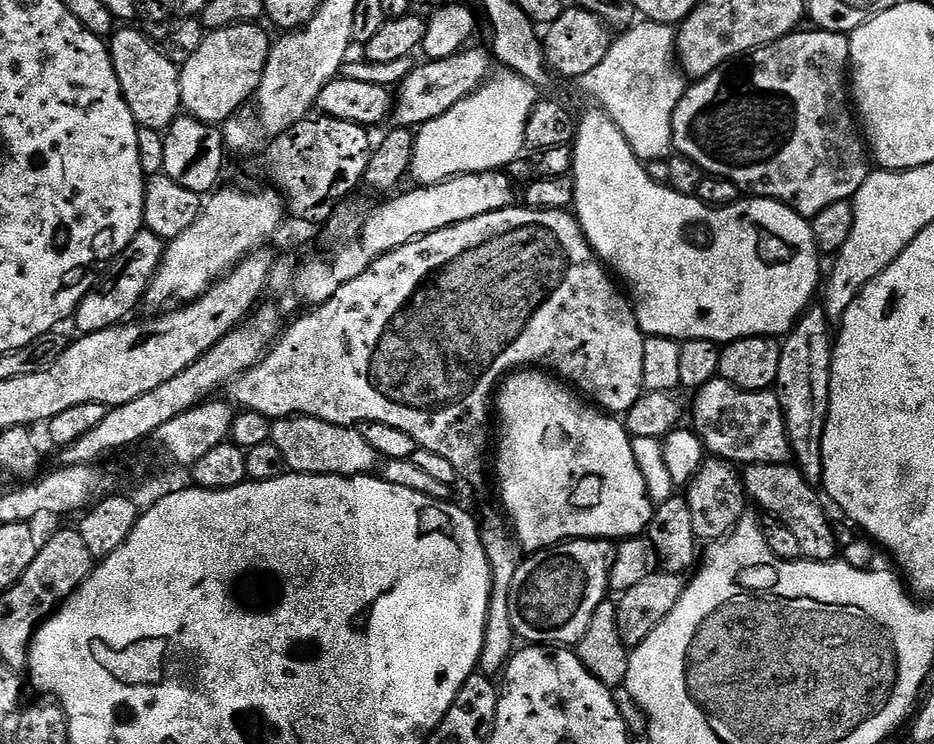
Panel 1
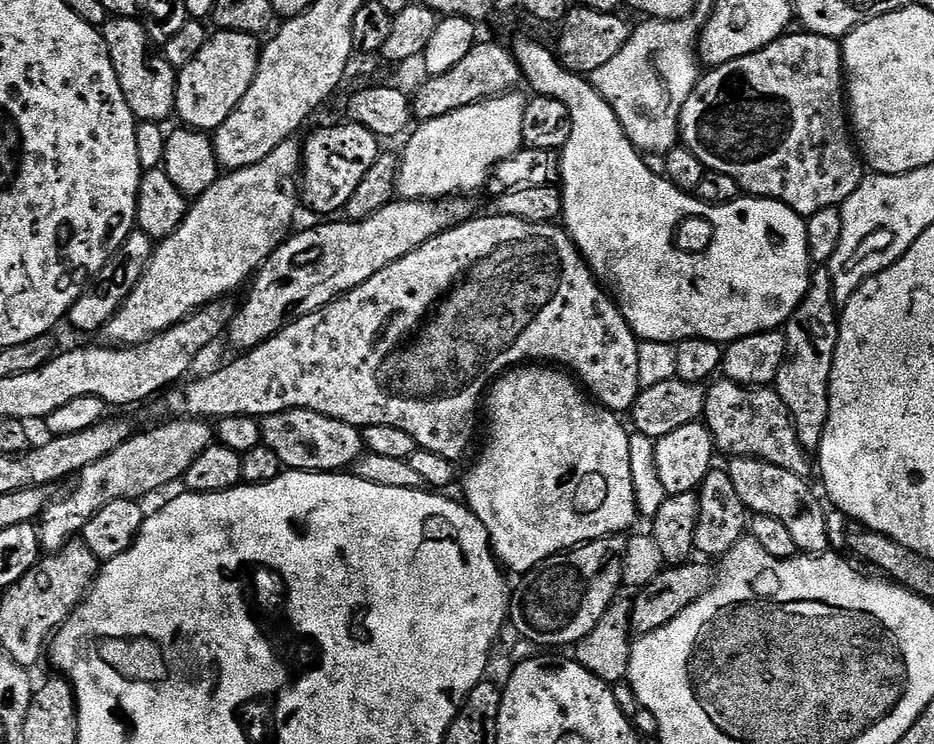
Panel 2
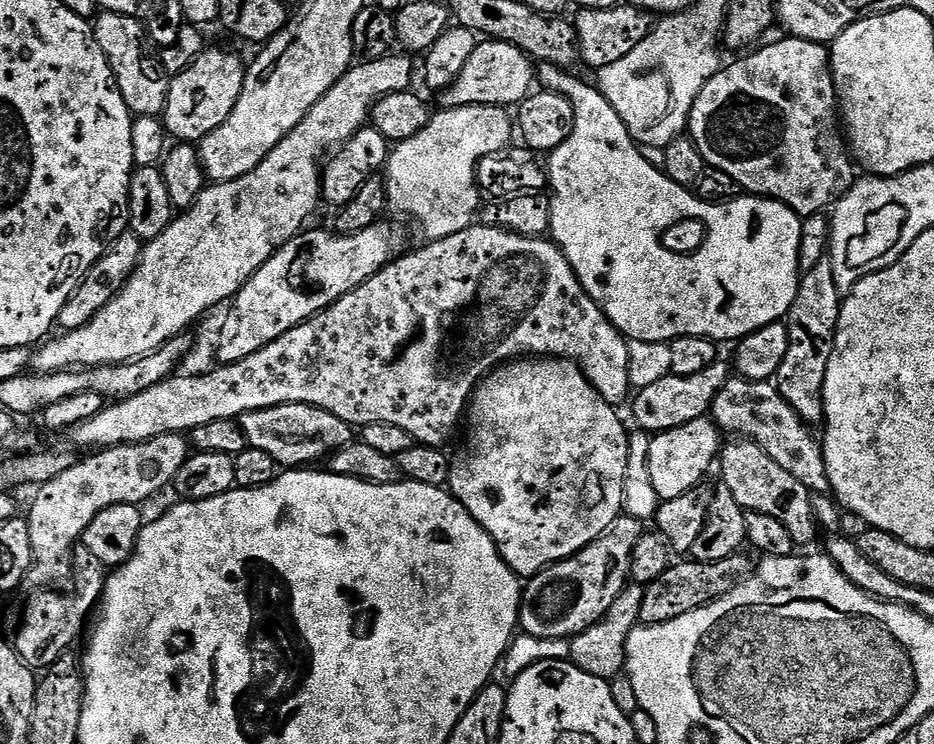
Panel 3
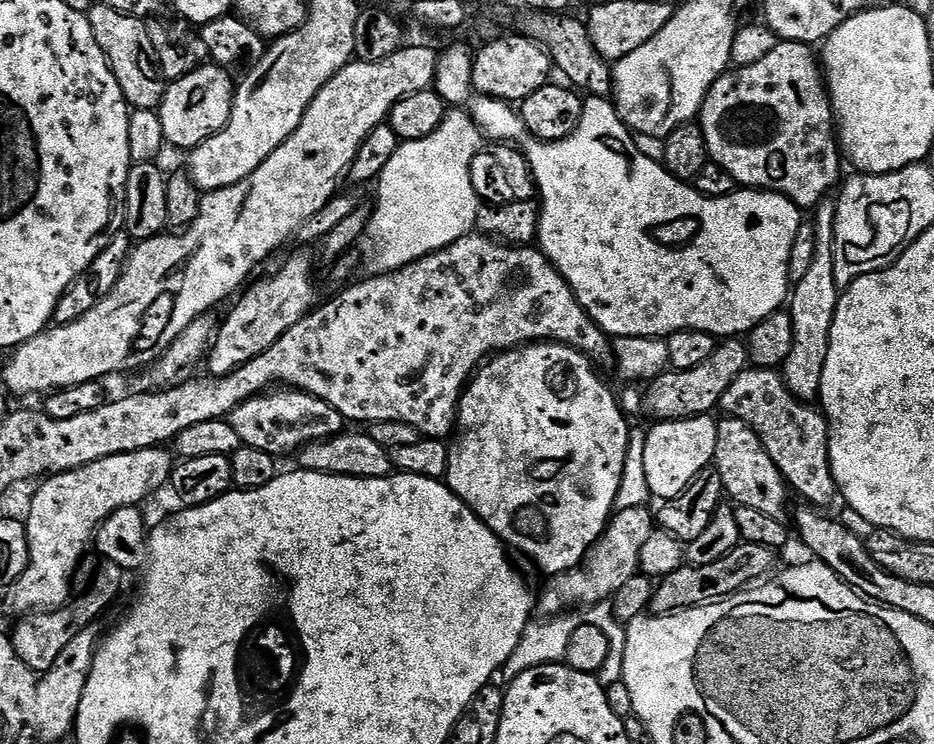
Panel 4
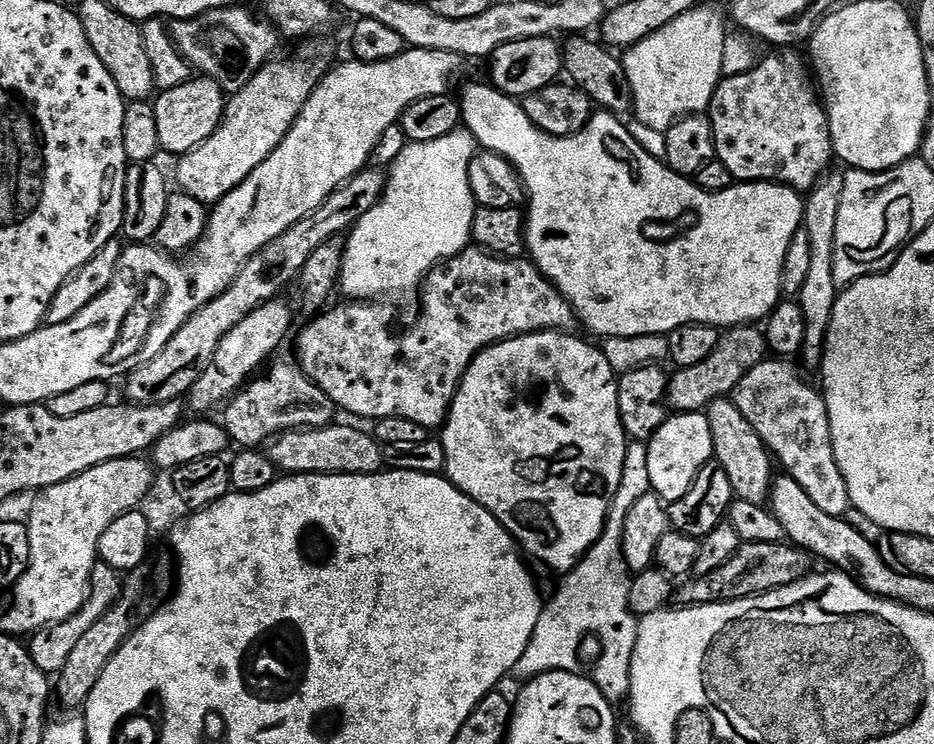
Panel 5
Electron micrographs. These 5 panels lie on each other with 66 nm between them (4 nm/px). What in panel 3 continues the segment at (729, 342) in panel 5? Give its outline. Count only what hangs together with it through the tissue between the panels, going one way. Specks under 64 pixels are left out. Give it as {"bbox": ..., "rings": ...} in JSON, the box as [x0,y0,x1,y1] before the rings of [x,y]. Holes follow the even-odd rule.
{"bbox":[631,358,730,434],"rings":[[[717,358],[713,364],[706,366],[698,374],[689,376],[667,376],[652,385],[639,389],[631,401],[632,416],[636,419],[635,427],[649,434],[674,430],[678,426],[686,426],[686,422],[703,420],[712,411],[714,398],[718,398],[718,390],[726,386],[730,378],[730,368]]]}

